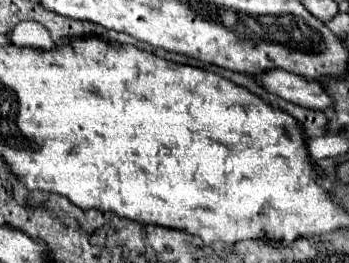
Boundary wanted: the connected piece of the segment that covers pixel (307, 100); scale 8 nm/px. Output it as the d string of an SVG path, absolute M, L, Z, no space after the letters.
M267 71L257 79L269 93L279 95L287 101L293 101L297 105L319 109L319 111L333 109L333 99L319 81L307 81L287 71Z

